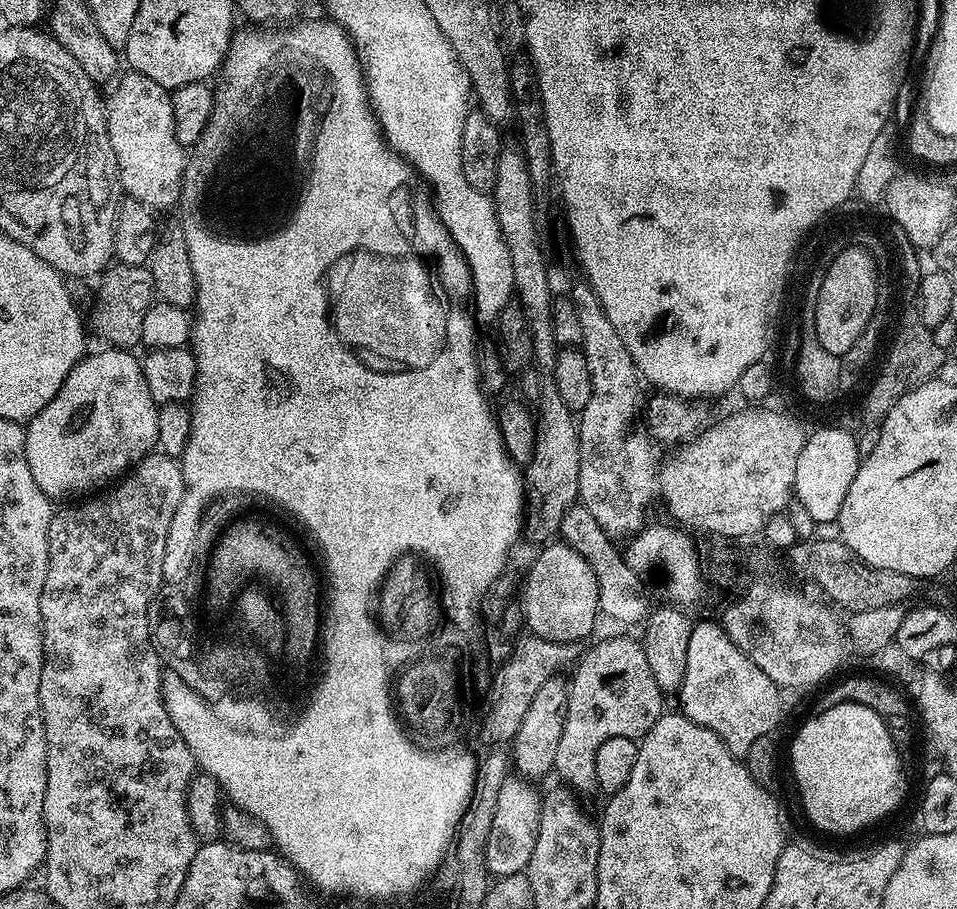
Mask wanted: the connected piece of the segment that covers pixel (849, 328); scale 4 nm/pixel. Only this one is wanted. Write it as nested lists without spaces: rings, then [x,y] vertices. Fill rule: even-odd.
[[[862,247],[844,248],[833,258],[832,272],[828,272],[828,280],[824,280],[824,292],[820,292],[814,321],[818,342],[822,342],[826,350],[844,352],[844,348],[860,336],[860,328],[866,326],[868,312],[872,312],[874,302],[872,263],[876,259],[867,248]]]

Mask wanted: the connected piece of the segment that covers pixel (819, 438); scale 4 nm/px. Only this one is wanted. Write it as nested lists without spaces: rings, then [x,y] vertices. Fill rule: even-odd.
[[[842,426],[820,428],[805,439],[802,454],[798,454],[794,496],[817,525],[839,521],[842,502],[846,502],[846,490],[850,490],[850,482],[854,482],[854,474],[858,474],[861,459],[856,436],[847,433]]]

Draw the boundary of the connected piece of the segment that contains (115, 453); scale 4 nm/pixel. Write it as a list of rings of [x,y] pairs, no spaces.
[[[111,346],[105,349],[105,352],[96,352],[93,356],[91,353],[79,360],[74,370],[66,374],[66,382],[62,382],[58,394],[54,394],[52,401],[33,420],[27,421],[24,433],[26,462],[30,462],[34,482],[38,482],[50,498],[80,498],[107,489],[156,448],[158,405],[150,394],[150,386],[146,386],[143,363],[137,357],[135,360],[131,351]]]

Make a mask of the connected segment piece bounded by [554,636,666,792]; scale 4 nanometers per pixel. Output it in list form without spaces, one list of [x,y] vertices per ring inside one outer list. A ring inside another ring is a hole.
[[[612,636],[609,640],[600,640],[584,657],[580,660],[580,665],[576,668],[576,673],[570,676],[568,686],[568,713],[566,714],[566,726],[562,726],[562,738],[558,741],[558,754],[556,755],[555,775],[560,775],[565,785],[575,786],[581,792],[593,791],[596,788],[596,775],[594,774],[594,758],[598,754],[598,746],[602,746],[602,742],[606,742],[606,738],[618,738],[625,736],[631,740],[642,738],[654,726],[654,722],[658,722],[658,718],[664,715],[666,711],[665,693],[661,692],[658,682],[654,682],[654,673],[650,671],[650,662],[646,662],[646,654],[644,653],[644,645],[639,639],[636,640],[632,636]]]

